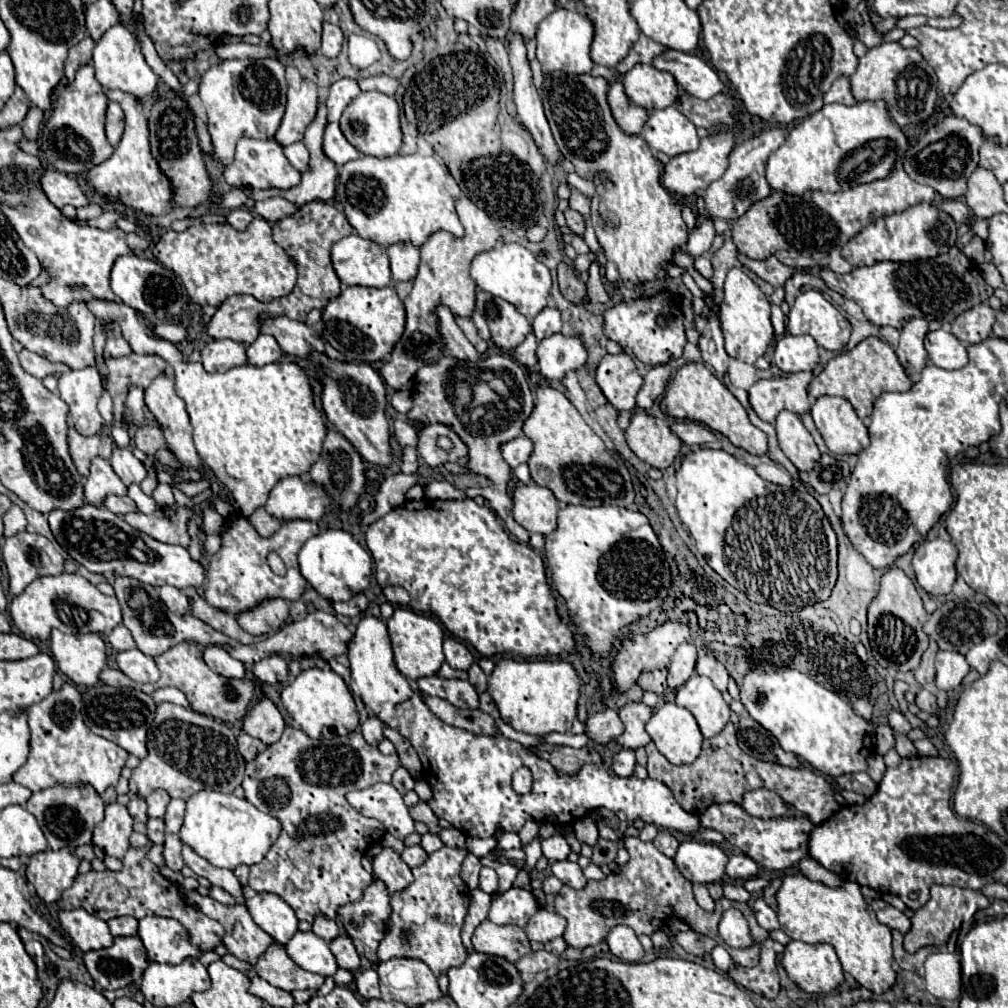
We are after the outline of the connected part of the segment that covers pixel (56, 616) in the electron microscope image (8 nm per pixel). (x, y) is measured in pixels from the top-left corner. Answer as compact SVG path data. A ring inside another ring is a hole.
M62 572L60 576L42 576L34 580L20 596L12 598L8 610L18 630L26 638L38 638L38 640L48 640L52 628L58 628L68 634L88 634L88 632L110 634L114 626L122 622L122 608L114 596L104 596L94 584L90 584L80 574L66 574L66 572Z

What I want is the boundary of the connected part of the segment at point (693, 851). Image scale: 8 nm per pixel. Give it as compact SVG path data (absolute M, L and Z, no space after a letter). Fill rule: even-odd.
M686 840L680 844L674 858L678 870L690 882L720 882L724 878L724 868L728 864L728 854L710 842Z

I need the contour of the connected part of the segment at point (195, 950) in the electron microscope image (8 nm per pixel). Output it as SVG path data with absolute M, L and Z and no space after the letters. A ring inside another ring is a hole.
M146 916L140 920L138 936L142 938L152 962L180 964L184 958L200 958L204 950L194 946L188 938L188 930L172 918Z

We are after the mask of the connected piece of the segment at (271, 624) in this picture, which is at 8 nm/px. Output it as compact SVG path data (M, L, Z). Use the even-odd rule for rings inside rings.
M282 598L262 600L254 608L236 614L238 624L248 634L254 634L254 636L262 636L278 630L286 618L288 618L288 602Z

